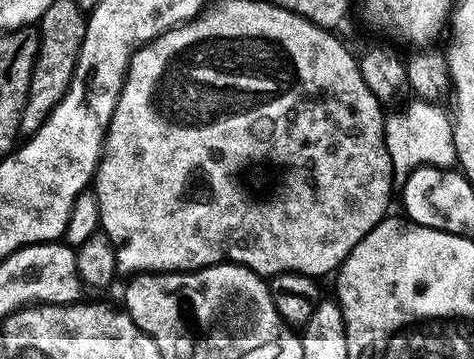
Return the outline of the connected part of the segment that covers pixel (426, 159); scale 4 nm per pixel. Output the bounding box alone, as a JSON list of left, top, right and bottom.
[384,100,457,183]

